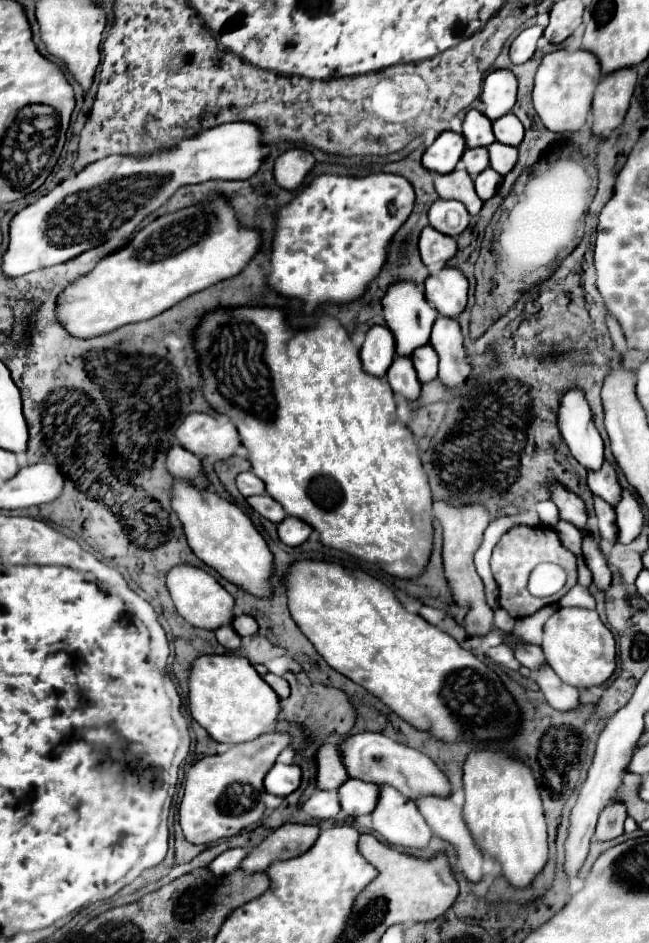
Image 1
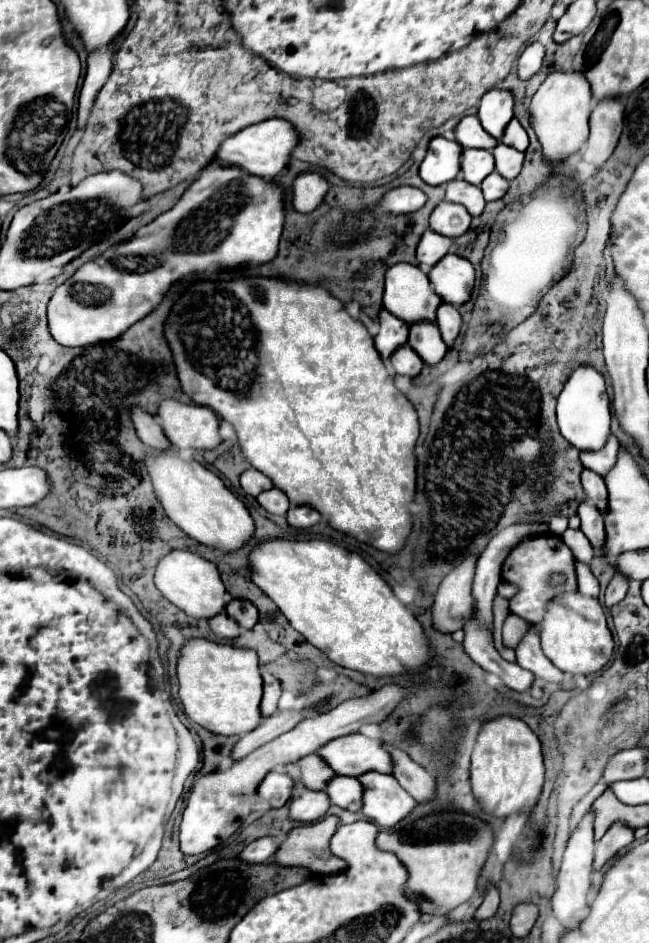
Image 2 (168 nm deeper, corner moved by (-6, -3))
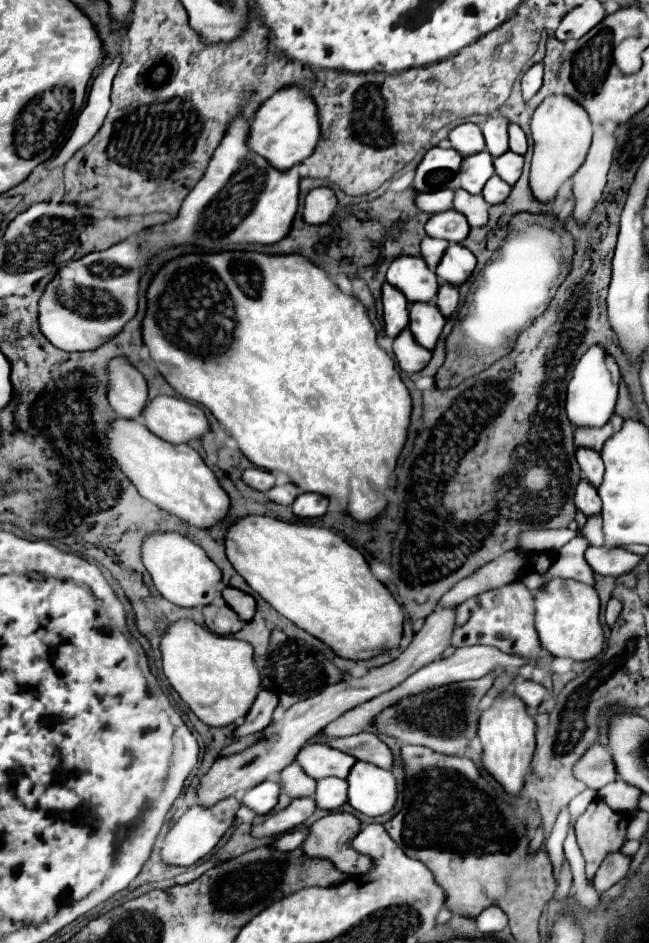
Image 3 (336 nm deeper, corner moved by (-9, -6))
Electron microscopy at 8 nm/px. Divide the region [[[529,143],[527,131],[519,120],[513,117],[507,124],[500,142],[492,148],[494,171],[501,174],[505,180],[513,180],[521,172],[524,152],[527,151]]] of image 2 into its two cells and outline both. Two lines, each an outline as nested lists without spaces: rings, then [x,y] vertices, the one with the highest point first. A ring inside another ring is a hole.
[[[513,117],[507,124],[500,143],[506,144],[506,146],[514,148],[514,150],[519,150],[519,152],[527,151],[530,140],[527,131],[523,129],[517,118]]]
[[[497,143],[497,146],[492,148],[494,157],[494,171],[501,174],[505,180],[513,180],[521,172],[524,161],[524,152],[514,150],[506,146],[506,144]]]

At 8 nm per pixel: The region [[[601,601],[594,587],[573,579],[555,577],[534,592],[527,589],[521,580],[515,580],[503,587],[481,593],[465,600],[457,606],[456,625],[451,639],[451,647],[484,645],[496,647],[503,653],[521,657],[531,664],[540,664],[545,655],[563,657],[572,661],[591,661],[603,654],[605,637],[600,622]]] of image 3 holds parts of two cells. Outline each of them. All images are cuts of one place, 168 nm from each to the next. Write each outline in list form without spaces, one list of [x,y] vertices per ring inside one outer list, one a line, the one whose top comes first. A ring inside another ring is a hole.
[[[555,577],[533,592],[535,625],[544,653],[572,661],[591,661],[603,654],[605,637],[600,622],[601,601],[594,587],[573,579]]]
[[[515,580],[503,587],[481,593],[465,600],[457,606],[456,625],[451,639],[451,647],[484,645],[496,647],[503,653],[521,657],[531,664],[540,664],[545,657],[535,625],[536,607],[533,592]]]

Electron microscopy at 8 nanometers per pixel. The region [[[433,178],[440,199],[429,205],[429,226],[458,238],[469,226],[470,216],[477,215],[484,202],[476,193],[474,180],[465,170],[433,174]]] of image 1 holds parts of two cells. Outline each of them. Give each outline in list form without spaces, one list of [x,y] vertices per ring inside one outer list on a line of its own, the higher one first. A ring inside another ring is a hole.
[[[454,170],[451,173],[433,174],[434,188],[439,198],[460,201],[465,205],[469,216],[474,216],[482,209],[483,200],[478,197],[474,180],[465,170]]]
[[[440,198],[429,206],[429,226],[437,229],[440,233],[458,238],[458,235],[469,226],[469,212],[460,201]]]

